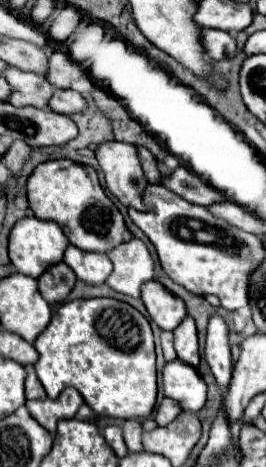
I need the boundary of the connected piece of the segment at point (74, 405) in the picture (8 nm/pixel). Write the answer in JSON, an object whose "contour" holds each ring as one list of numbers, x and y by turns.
{"contour":[[68,387,64,389,58,399,44,399,44,401,26,401,26,409,30,415,52,435,56,433,56,423,60,419,72,419,78,411,78,407,84,403,82,395]]}

